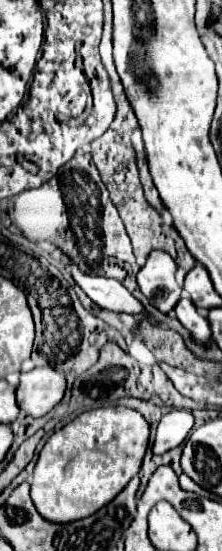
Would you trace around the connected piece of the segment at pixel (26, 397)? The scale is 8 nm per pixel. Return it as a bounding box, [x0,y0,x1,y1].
[17,366,65,416]

